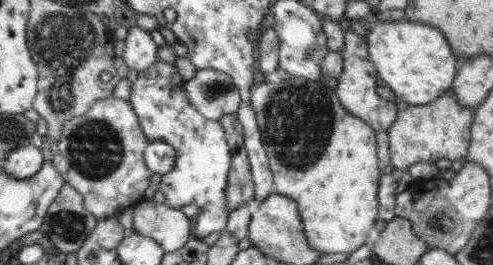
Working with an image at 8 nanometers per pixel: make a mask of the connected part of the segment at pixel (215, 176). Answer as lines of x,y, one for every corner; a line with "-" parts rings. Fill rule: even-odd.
157,60
148,69
133,75
132,91
128,100
135,114
138,115
148,143
166,142
176,150
176,164
170,172
162,175
162,181
158,188
160,192
164,193
165,203
170,208
180,209
186,205
200,208
201,223
193,227
192,234
197,237
204,237
213,234
213,232
224,231
227,226
230,213
226,207
226,188
229,184
228,176
231,170
232,153
220,122
207,120
200,112
197,112
197,109
189,102
184,84
185,81
178,73
175,64
166,64

